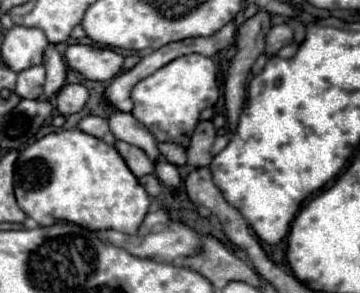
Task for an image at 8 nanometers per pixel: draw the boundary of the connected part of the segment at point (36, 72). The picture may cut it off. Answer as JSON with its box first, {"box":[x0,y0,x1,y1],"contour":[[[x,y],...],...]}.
{"box":[16,66,46,100],"contour":[[[32,66],[24,72],[18,74],[18,82],[16,82],[16,94],[20,98],[30,98],[36,100],[42,96],[42,86],[46,80],[46,72],[42,66]]]}

